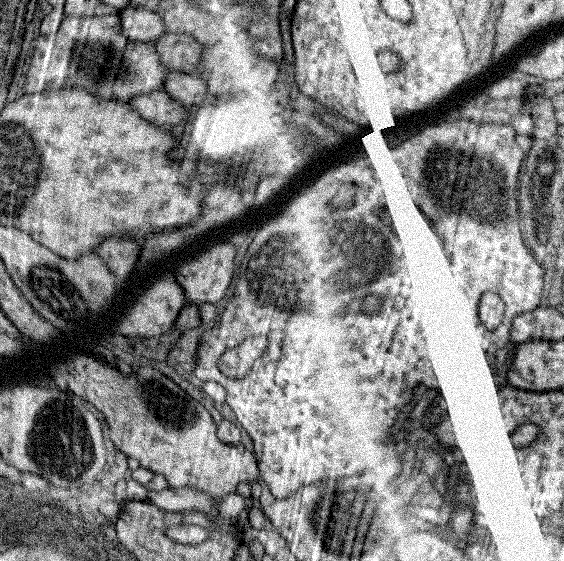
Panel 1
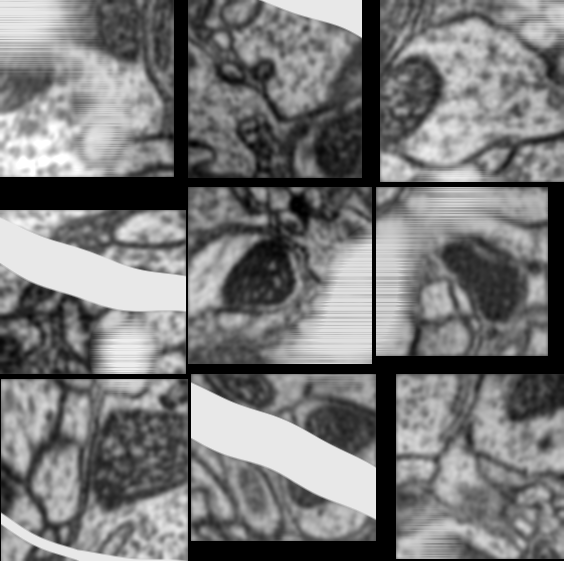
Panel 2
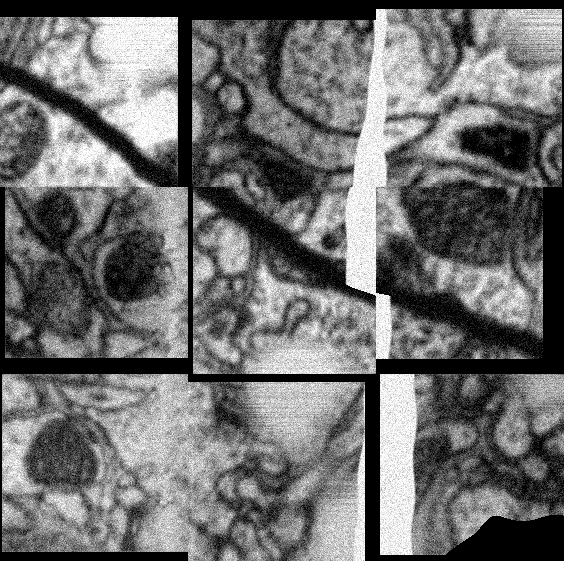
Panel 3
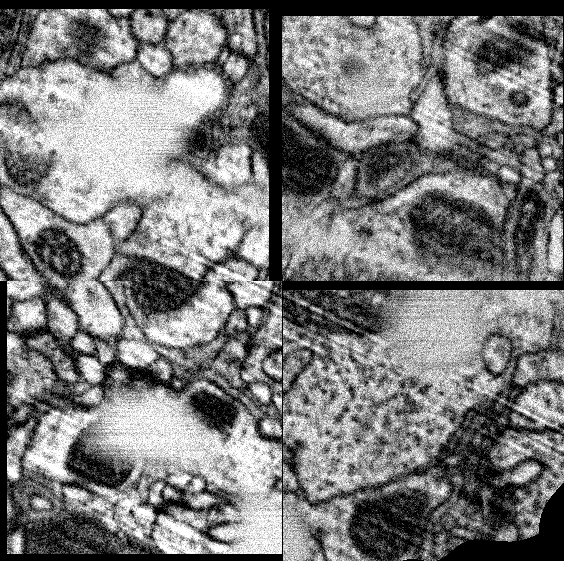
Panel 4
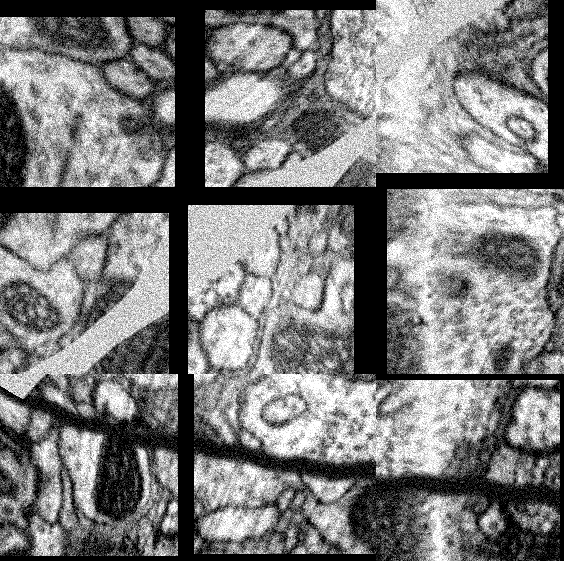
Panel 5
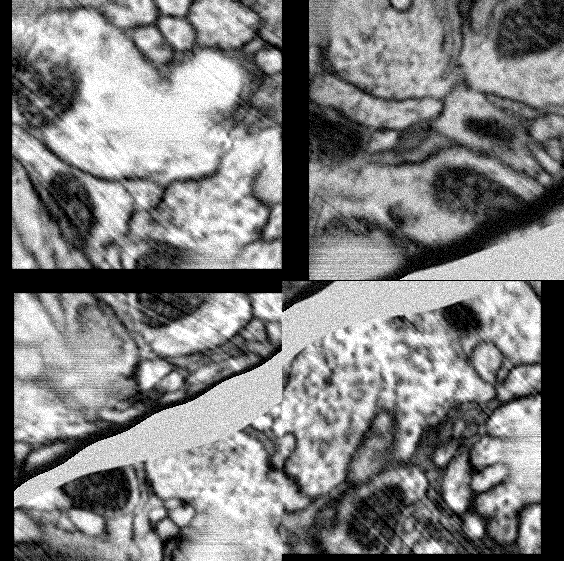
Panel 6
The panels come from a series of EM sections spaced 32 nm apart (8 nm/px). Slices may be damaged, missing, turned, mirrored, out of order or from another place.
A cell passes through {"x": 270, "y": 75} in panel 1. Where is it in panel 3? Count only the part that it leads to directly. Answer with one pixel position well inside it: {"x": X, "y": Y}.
{"x": 231, "y": 97}

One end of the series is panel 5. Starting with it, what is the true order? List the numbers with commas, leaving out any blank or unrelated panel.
5, 1, 4, 2, 6, 3

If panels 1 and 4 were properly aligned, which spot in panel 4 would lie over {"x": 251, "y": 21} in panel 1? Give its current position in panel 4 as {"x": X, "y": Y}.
{"x": 224, "y": 13}

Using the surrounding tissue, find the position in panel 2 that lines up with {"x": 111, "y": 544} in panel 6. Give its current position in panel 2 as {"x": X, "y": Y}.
{"x": 265, "y": 337}

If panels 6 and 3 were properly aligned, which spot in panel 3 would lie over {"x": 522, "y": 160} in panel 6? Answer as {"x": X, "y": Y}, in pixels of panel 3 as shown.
{"x": 523, "y": 171}

